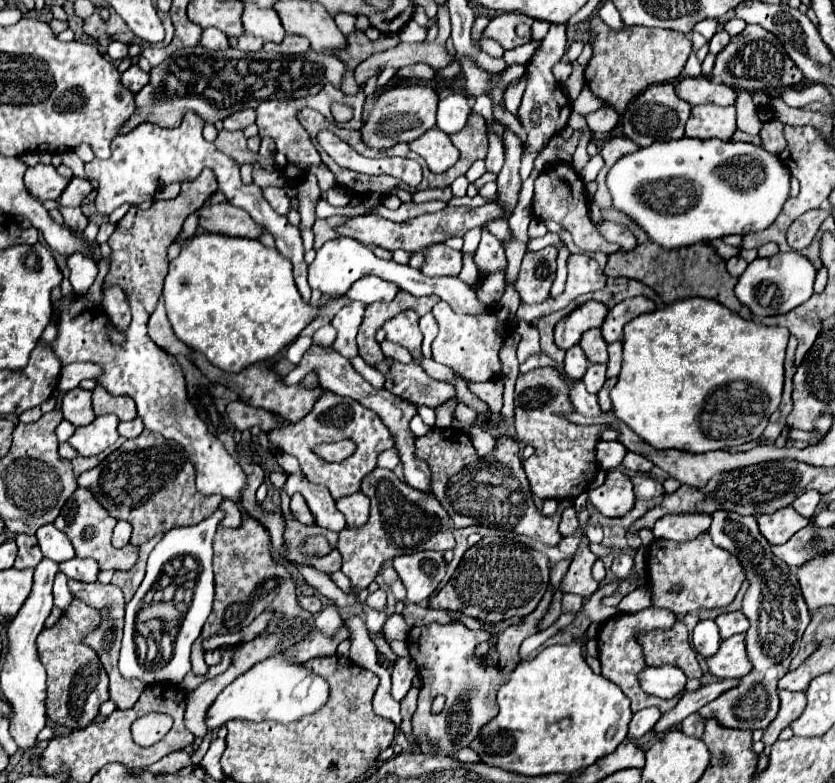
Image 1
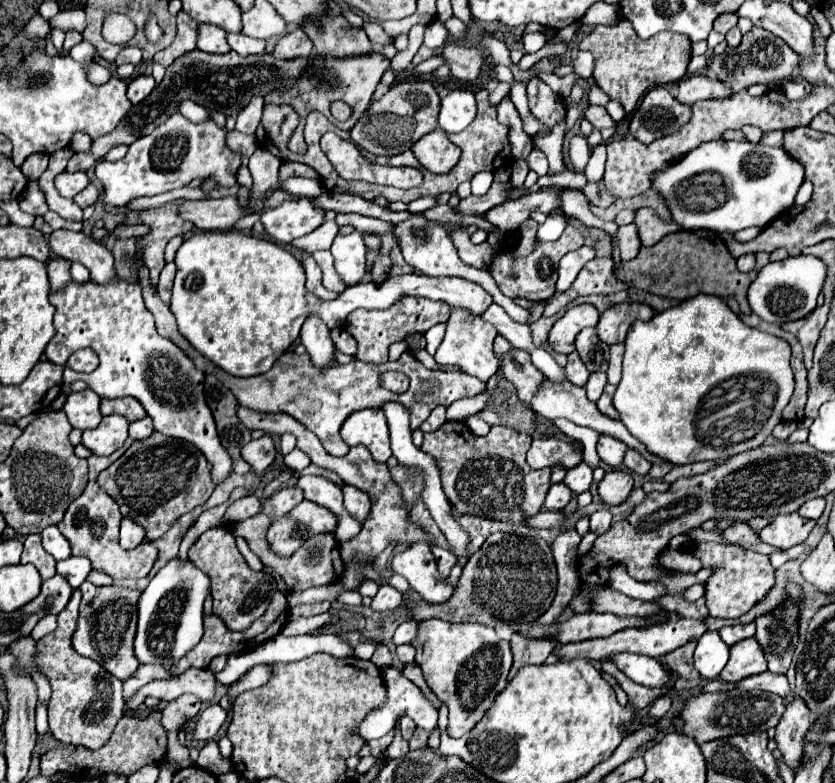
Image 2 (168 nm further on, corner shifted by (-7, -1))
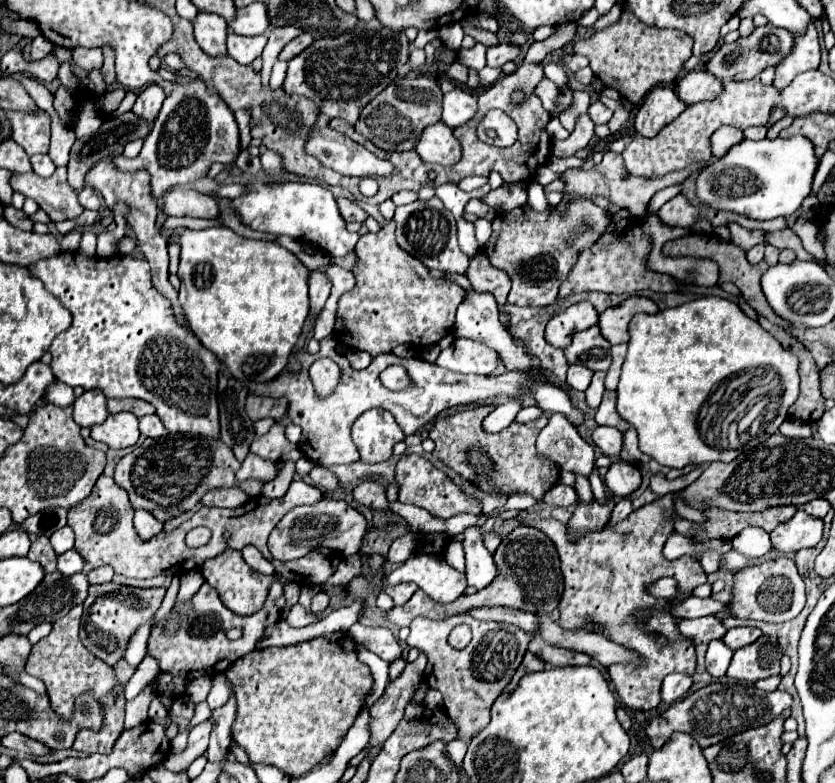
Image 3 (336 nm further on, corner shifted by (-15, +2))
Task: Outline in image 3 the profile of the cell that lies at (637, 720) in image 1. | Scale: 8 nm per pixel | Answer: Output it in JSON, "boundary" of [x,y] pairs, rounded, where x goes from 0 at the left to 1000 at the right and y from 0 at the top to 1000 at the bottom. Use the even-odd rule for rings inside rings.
{"boundary":[[[802,860],[798,867],[795,867],[795,875],[793,875],[793,895],[798,900],[805,900],[810,898],[812,893],[817,893],[824,880],[829,877],[829,865],[826,862],[817,862],[817,860]]]}

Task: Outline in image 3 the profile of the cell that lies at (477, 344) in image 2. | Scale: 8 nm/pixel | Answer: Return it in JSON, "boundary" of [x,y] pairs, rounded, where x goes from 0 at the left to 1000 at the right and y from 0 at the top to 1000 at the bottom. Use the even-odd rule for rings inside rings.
{"boundary":[[[544,433],[544,438],[525,453],[522,466],[549,476],[587,479],[596,461],[596,451],[582,441],[565,433]]]}

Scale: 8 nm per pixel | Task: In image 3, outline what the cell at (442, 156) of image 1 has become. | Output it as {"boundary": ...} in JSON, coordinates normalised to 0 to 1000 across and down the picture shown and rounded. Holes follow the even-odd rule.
{"boundary":[[[529,155],[513,160],[505,167],[505,175],[496,190],[510,208],[525,208],[532,213],[546,211],[546,206],[551,206],[551,195],[553,195],[551,183],[541,172],[541,165],[537,160],[532,160]]]}

